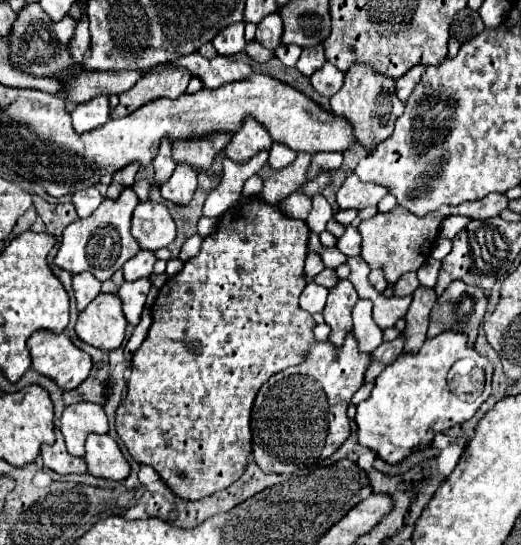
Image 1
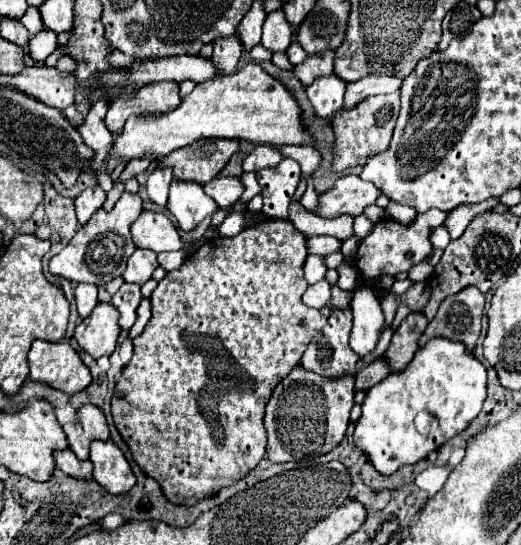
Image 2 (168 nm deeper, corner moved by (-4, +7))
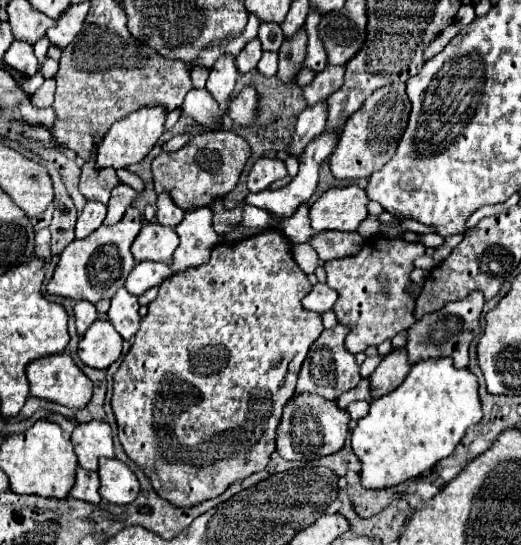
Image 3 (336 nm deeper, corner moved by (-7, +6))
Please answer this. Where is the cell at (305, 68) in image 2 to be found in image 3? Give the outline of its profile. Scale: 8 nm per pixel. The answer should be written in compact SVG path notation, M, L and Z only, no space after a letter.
M328 64L322 72L316 72L312 84L304 86L304 98L306 102L312 106L318 100L328 98L332 92L336 92L336 88L340 88L344 82L344 66L332 66Z

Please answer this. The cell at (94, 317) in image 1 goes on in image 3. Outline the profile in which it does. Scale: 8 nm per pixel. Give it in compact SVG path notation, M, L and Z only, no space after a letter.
M94 320L78 344L78 356L86 366L108 368L122 352L122 336L108 320Z

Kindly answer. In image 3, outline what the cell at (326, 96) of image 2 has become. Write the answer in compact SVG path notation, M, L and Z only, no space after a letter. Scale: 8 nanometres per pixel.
M322 100L320 104L314 104L314 106L306 106L306 110L298 116L290 154L300 156L306 144L326 128L324 120L328 120L328 100Z

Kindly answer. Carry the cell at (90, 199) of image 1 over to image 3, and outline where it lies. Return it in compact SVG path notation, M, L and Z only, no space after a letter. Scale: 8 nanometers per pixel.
M88 200L78 216L76 238L86 238L88 234L92 234L104 222L104 218L106 218L106 206L96 200Z

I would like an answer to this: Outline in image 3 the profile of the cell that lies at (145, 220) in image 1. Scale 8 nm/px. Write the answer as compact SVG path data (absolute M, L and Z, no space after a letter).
M148 222L142 226L140 234L132 244L132 254L136 262L154 260L168 262L178 246L178 236L172 226L162 226L158 222Z

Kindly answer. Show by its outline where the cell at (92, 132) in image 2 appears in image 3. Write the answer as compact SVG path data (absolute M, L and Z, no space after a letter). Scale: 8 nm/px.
M96 152L84 162L82 176L80 176L80 192L86 200L98 200L108 204L112 188L120 184L114 168L96 168Z

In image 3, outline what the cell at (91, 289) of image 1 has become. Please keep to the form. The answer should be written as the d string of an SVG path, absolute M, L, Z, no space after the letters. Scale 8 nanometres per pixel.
M78 300L74 302L74 314L76 314L76 328L78 334L82 336L86 328L98 318L98 310L94 304L88 304L88 300Z

